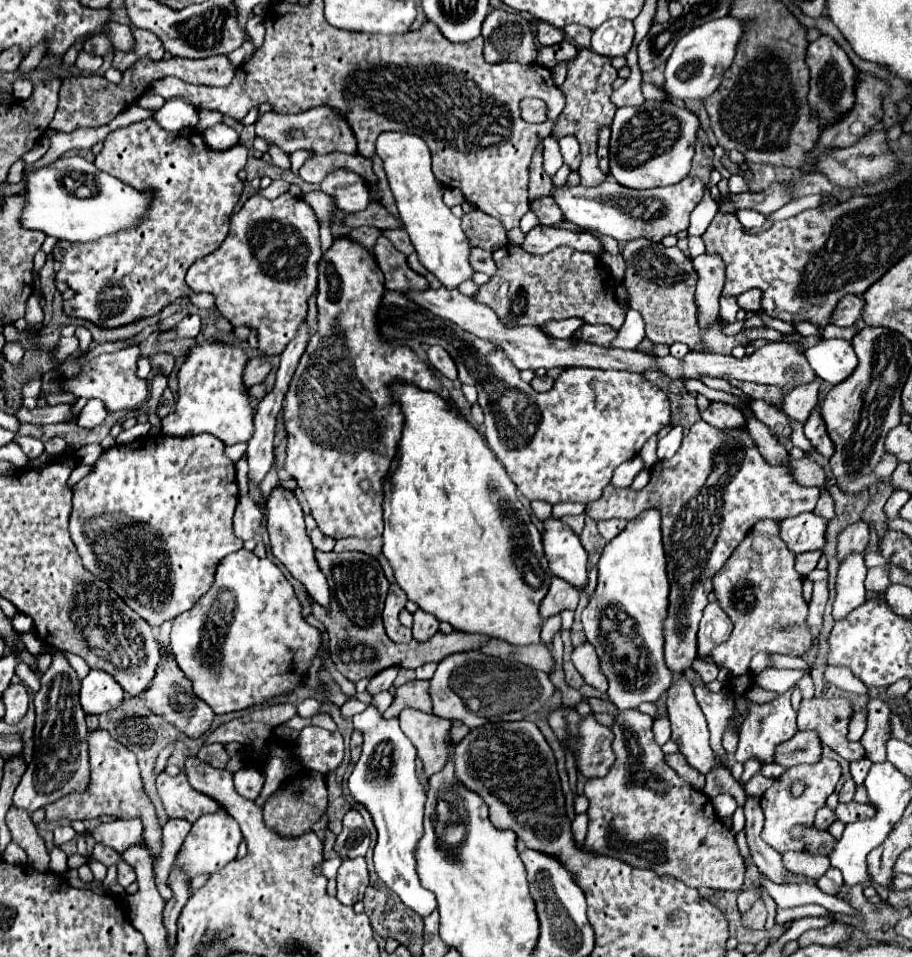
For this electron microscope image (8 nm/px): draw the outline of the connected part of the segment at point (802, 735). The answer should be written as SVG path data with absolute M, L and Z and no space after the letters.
M797 732L789 742L777 748L777 764L793 768L799 764L815 764L821 760L821 742L815 732Z

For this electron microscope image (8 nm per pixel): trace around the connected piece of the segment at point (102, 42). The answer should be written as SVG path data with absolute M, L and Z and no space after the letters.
M95 34L95 36L91 36L91 38L85 42L85 46L83 46L85 52L89 52L89 54L99 54L99 56L105 56L111 48L113 48L113 46L111 46L111 42L107 40L105 34Z

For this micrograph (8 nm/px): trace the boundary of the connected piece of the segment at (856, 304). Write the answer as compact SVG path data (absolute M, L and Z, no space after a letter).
M845 296L845 300L841 300L841 304L837 306L837 312L833 312L831 324L851 328L861 318L861 310L863 310L863 300L859 296Z

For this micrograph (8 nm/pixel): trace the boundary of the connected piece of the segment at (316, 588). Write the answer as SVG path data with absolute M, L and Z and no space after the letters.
M275 488L267 500L267 532L269 532L269 540L271 540L271 552L273 556L289 570L289 574L299 580L307 594L323 608L329 608L329 586L327 586L327 578L321 572L317 560L315 560L315 550L311 546L311 540L305 532L305 522L303 522L303 510L297 502L297 498L293 496L293 492L283 490L283 488Z

